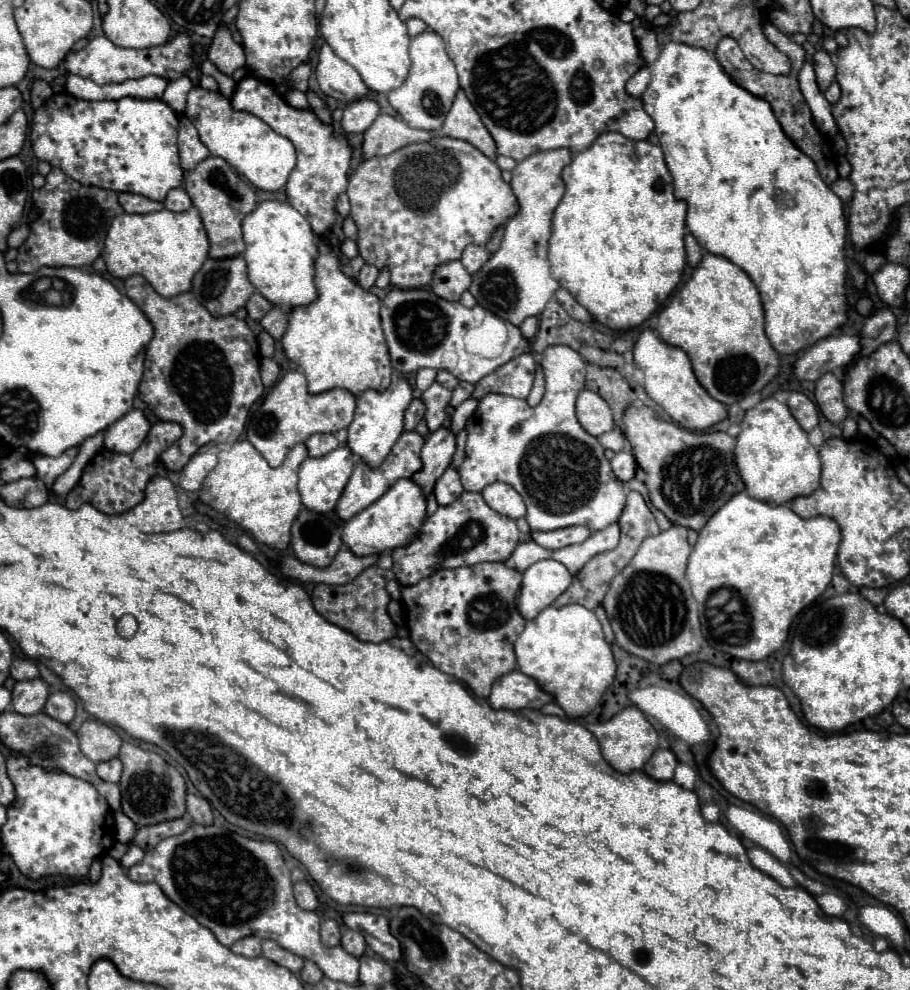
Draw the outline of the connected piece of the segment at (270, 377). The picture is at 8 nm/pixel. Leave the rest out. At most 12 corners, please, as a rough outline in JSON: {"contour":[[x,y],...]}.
{"contour":[[271,358],[261,360],[261,378],[265,386],[273,386],[279,366]]}

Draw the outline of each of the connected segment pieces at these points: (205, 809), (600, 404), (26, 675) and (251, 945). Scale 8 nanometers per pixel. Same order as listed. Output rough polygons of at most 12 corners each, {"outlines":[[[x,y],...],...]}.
{"outlines":[[[187,794],[187,814],[195,824],[213,824],[203,796]],[[579,392],[577,418],[591,436],[615,428],[597,392]],[[13,660],[11,678],[31,680],[39,670],[31,660]],[[257,936],[237,940],[231,950],[249,958],[261,956]]]}

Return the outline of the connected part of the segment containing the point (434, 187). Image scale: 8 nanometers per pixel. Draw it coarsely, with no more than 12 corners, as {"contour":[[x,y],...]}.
{"contour":[[435,136],[349,174],[359,256],[423,288],[515,216],[499,166]]}

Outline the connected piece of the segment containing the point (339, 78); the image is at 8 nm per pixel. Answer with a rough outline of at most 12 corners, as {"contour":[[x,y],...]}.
{"contour":[[327,44],[317,82],[327,96],[353,102],[369,96],[357,70]]}

